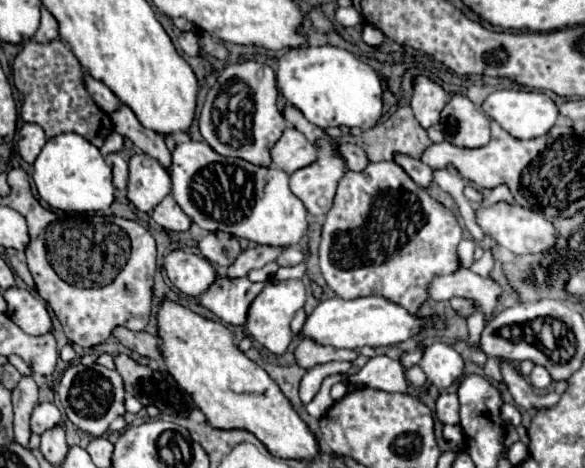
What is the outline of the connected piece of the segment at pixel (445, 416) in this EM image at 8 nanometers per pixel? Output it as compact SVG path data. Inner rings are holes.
M441 394L437 400L437 418L443 424L459 424L459 400L457 394Z

